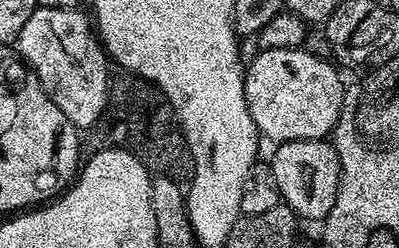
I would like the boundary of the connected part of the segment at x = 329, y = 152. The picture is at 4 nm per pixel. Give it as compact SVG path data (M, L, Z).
M329 140L283 141L277 146L274 158L268 161L276 179L278 196L299 218L321 222L332 211L342 178L338 153Z

